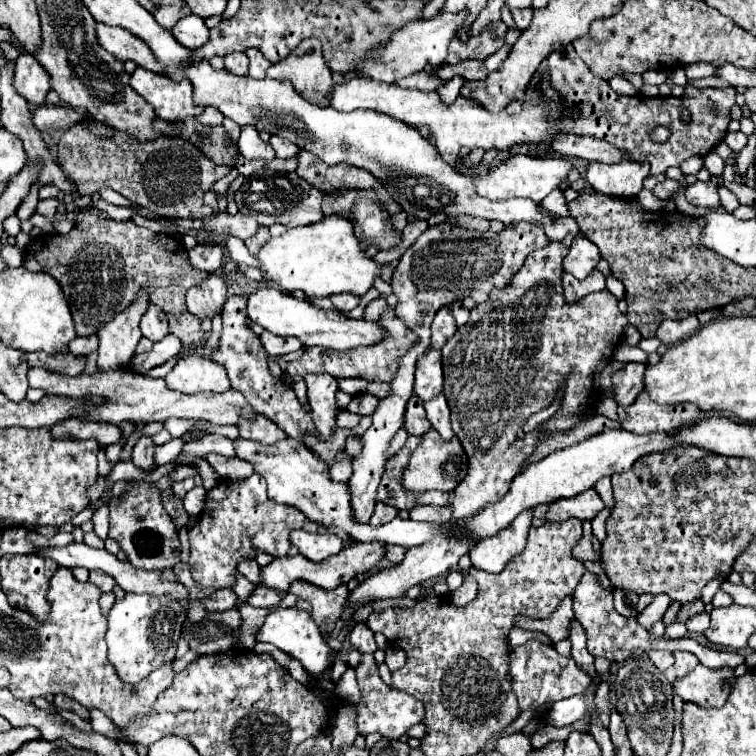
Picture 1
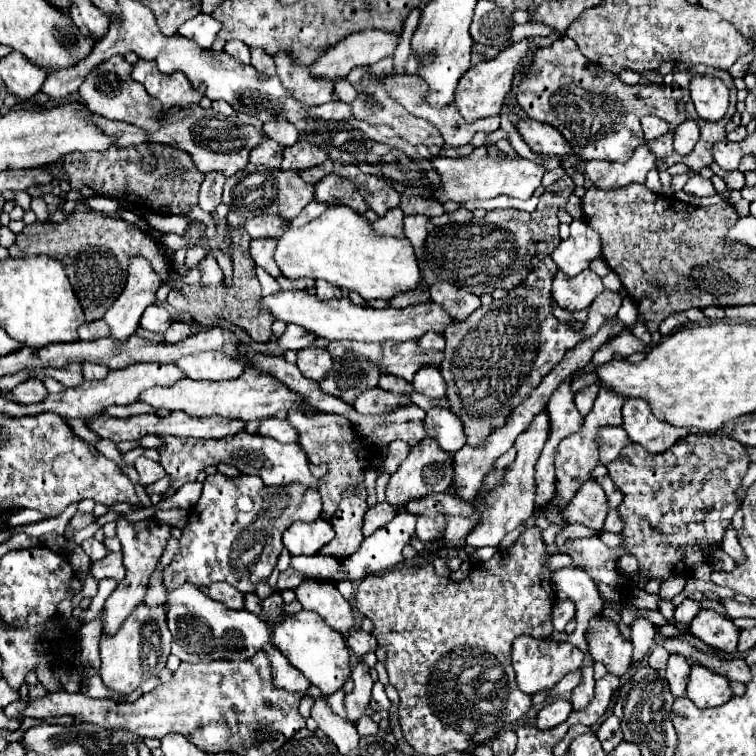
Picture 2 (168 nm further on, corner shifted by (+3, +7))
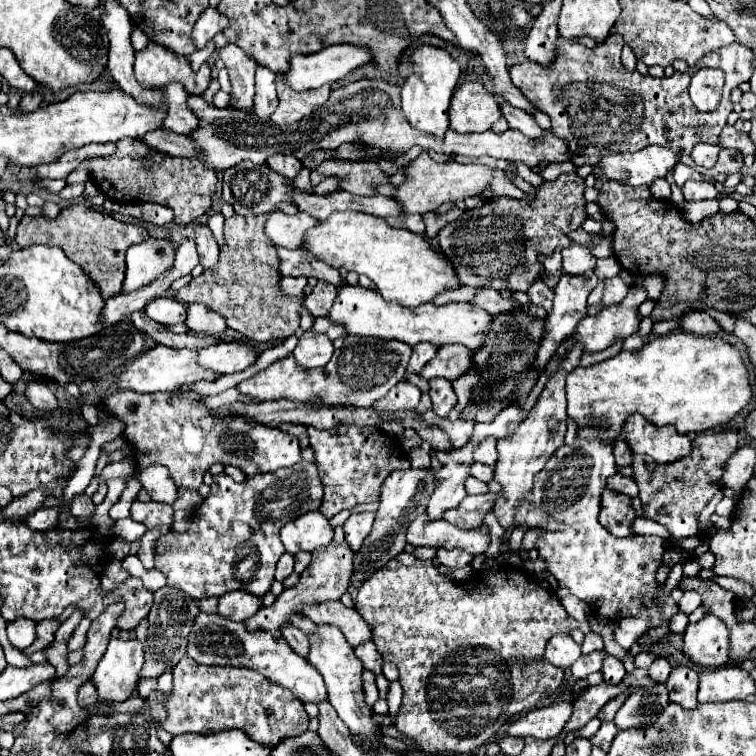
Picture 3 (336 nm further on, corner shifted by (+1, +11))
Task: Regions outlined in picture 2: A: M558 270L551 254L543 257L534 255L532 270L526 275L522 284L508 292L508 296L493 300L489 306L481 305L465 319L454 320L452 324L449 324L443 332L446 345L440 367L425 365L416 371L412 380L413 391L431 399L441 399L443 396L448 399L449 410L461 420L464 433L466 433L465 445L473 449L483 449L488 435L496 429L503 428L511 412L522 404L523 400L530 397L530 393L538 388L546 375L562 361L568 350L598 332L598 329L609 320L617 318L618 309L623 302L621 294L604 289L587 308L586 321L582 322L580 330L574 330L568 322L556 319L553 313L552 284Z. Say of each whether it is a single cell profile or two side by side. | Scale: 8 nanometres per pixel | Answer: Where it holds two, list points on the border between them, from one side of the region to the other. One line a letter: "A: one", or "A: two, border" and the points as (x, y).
A: two, border (439, 367), (439, 372), (446, 386), (445, 395)

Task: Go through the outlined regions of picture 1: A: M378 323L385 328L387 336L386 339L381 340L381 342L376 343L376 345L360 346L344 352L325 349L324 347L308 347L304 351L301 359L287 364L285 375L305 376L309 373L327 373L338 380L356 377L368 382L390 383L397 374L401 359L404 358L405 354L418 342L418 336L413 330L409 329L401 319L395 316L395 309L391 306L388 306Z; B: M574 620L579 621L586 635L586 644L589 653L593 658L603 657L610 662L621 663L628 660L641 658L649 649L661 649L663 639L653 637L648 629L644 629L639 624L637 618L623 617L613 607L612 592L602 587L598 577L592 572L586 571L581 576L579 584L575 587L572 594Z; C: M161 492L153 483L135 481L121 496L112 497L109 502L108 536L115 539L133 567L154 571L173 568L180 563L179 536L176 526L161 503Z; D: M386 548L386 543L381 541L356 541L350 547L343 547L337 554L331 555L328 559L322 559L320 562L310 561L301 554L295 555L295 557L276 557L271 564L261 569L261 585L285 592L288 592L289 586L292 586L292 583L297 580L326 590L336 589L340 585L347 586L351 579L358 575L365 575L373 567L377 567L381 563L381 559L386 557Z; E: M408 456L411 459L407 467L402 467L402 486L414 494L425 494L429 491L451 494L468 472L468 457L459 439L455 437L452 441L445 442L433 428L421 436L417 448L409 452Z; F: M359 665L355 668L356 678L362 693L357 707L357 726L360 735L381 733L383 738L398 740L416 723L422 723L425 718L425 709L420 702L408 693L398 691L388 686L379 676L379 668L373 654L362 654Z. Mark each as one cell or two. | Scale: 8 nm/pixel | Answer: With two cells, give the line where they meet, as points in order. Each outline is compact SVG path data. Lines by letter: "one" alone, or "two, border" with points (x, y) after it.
A: one
B: one
C: one
D: one
E: one
F: one

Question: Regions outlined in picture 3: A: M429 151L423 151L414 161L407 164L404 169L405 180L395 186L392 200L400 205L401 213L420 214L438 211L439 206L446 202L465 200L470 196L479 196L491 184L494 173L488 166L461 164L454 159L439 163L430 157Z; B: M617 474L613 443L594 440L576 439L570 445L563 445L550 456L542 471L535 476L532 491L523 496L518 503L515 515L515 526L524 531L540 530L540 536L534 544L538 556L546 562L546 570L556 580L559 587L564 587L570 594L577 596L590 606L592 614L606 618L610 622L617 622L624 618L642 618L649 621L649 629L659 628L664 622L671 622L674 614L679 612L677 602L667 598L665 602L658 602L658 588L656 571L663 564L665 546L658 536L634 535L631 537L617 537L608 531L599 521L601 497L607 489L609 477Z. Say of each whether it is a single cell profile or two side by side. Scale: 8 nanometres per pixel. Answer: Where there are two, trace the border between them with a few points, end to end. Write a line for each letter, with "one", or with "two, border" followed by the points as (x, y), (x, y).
A: one
B: one

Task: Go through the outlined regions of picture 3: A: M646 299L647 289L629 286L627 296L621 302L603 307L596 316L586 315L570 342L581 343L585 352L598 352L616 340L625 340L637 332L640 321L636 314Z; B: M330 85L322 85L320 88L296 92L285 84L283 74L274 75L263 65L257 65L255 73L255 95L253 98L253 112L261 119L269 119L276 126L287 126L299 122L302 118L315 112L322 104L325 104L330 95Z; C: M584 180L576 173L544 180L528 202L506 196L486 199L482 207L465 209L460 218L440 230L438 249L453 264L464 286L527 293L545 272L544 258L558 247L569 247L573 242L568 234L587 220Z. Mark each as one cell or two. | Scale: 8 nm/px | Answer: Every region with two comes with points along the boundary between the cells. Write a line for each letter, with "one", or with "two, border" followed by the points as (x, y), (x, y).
A: one
B: two, border (277, 75), (274, 78), (274, 86), (278, 103), (269, 119)
C: one

